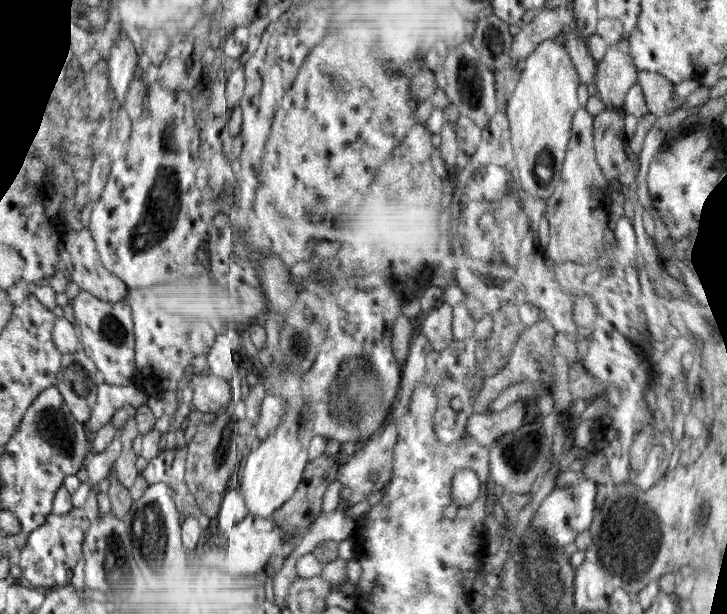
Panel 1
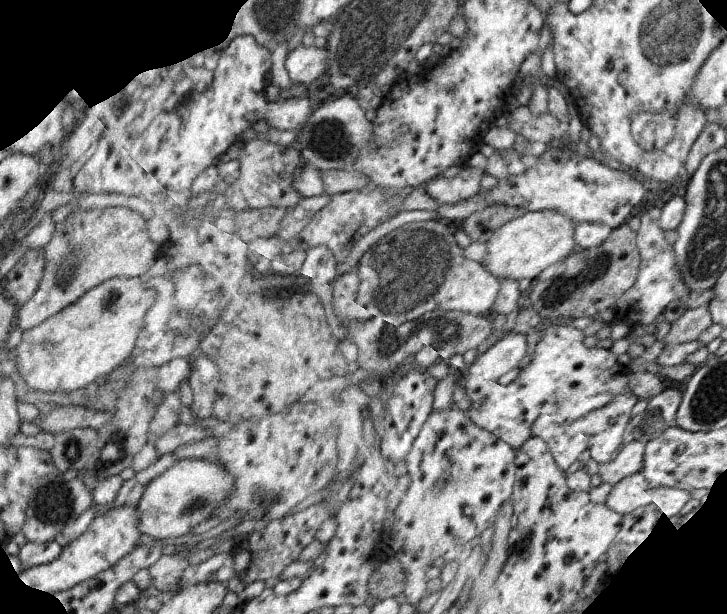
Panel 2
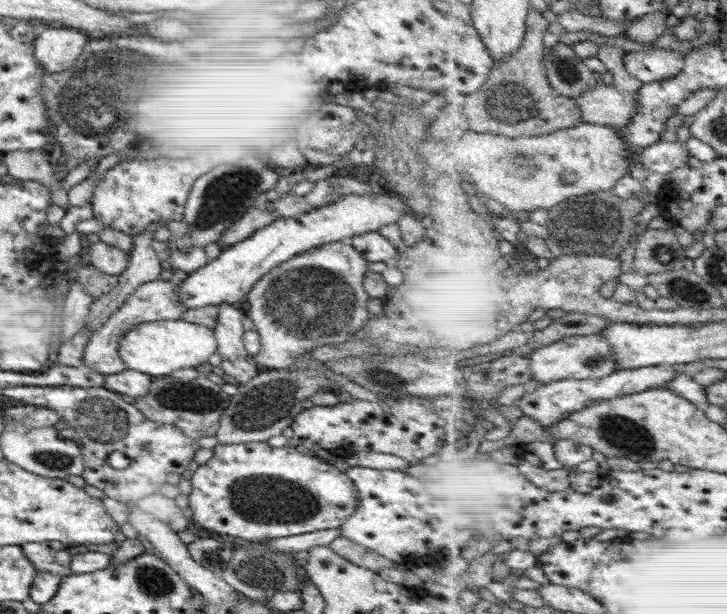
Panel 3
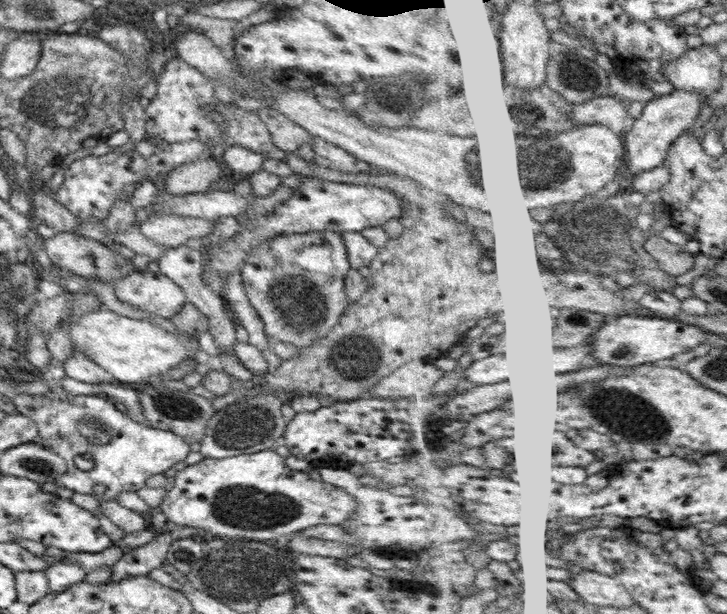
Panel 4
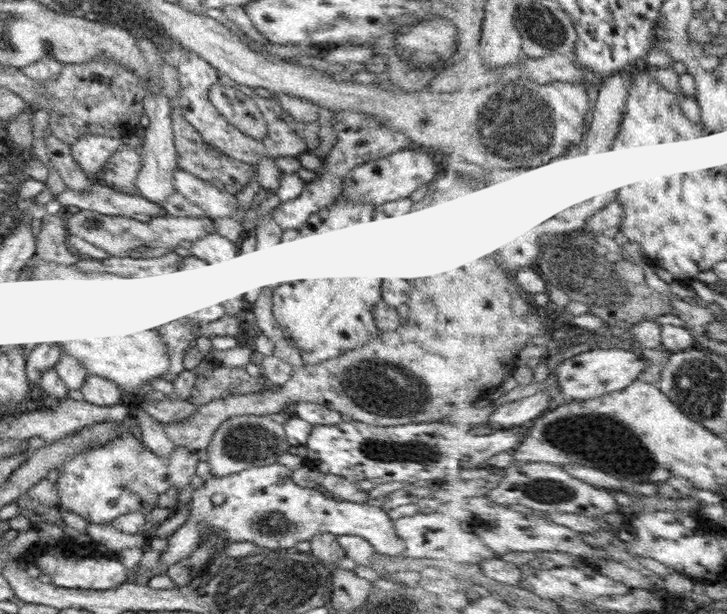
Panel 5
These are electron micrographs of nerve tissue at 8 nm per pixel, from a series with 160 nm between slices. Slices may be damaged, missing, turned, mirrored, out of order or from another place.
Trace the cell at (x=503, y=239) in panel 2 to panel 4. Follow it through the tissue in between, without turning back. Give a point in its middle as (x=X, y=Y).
(x=126, y=349)

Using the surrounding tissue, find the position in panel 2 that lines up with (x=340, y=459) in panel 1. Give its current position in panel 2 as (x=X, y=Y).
(x=454, y=224)

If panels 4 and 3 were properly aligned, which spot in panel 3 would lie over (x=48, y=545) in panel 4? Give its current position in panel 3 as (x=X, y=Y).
(x=58, y=540)

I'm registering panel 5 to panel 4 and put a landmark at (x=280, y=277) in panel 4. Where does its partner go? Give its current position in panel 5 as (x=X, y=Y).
(x=309, y=302)

